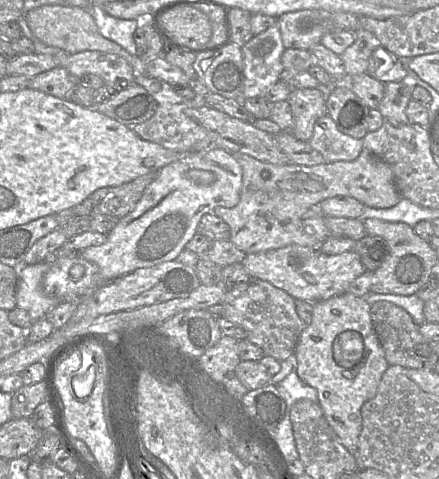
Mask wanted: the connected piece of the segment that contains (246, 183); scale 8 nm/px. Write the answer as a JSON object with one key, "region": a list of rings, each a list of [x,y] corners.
{"region":[[[366,149],[353,161],[336,161],[313,166],[274,165],[249,155],[232,153],[242,168],[240,200],[232,208],[216,207],[212,213],[230,228],[230,241],[246,254],[266,252],[291,244],[320,250],[324,240],[304,231],[302,215],[325,199],[346,196],[363,205],[385,209],[403,198],[398,191],[392,168]]]}

